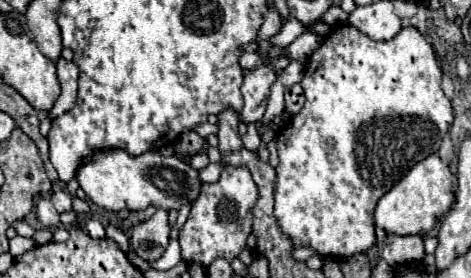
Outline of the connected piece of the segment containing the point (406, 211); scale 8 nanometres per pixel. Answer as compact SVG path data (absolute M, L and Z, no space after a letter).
M430 155L424 161L416 163L404 177L398 181L376 205L374 223L376 227L384 229L386 233L394 235L416 235L428 233L436 221L450 211L454 201L454 187L452 187L452 173L446 163L440 161L438 155Z

